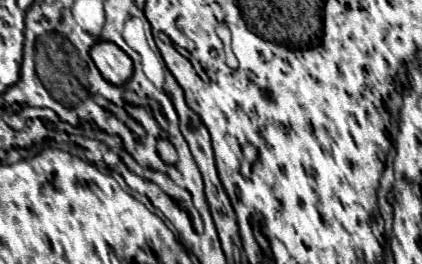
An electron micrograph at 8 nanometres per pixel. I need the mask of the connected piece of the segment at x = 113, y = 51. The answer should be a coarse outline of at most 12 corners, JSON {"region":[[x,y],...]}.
{"region":[[96,41],[90,55],[108,83],[132,77],[132,59],[116,43]]}

